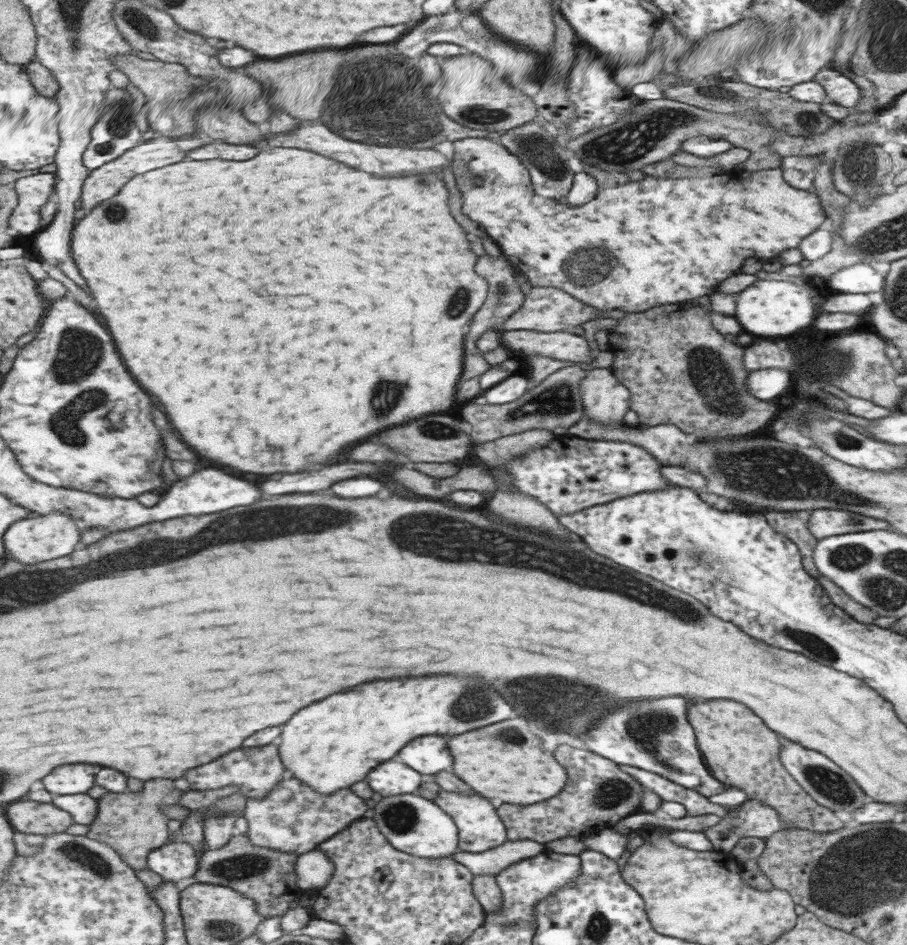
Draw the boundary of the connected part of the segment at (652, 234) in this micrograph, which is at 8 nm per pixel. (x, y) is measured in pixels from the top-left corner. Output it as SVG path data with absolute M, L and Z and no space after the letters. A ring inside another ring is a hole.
M472 137L455 140L453 146L452 170L464 197L462 212L488 232L510 265L527 277L532 287L564 290L571 297L594 307L599 314L592 319L595 321L610 311L624 311L626 314L644 312L698 299L706 294L712 296L712 290L718 286L716 282L722 283L736 274L744 260L752 256L768 260L784 250L797 248L801 240L812 235L827 218L821 197L813 190L796 189L786 183L782 178L782 168L776 168L776 188L766 188L760 182L718 182L718 178L692 177L674 180L646 175L642 180L629 180L624 185L600 189L590 202L572 207L566 202L538 194L525 163L505 145L488 138ZM552 262L566 262L564 274L550 268L548 264ZM556 276L566 276L566 280L556 282Z

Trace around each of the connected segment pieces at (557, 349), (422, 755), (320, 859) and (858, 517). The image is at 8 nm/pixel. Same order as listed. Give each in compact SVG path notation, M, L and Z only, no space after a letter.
M500 330L501 342L508 348L520 352L522 357L545 356L556 360L590 363L590 346L581 335L566 331L538 332L535 330Z
M448 735L422 736L406 744L397 757L421 775L438 774L453 767L453 754L446 744Z
M320 848L301 855L297 862L297 869L302 888L320 890L328 888L335 882L335 864Z
M832 508L812 510L809 518L810 532L817 541L836 534L882 530L882 528L890 528L890 524L847 510L832 510Z

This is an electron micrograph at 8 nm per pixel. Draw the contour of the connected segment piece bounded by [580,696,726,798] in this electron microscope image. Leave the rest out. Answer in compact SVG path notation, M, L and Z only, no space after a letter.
M662 698L646 700L634 704L622 704L597 720L590 732L584 732L580 740L591 752L608 757L618 766L630 766L644 770L684 788L699 792L710 798L725 790L726 785L710 776L702 754L696 746L692 726L686 720L686 700L684 698Z

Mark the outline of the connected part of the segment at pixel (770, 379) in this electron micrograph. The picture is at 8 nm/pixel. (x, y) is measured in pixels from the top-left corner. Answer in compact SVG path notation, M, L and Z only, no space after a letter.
M769 368L750 372L748 387L750 395L770 401L787 392L791 374L779 368Z

